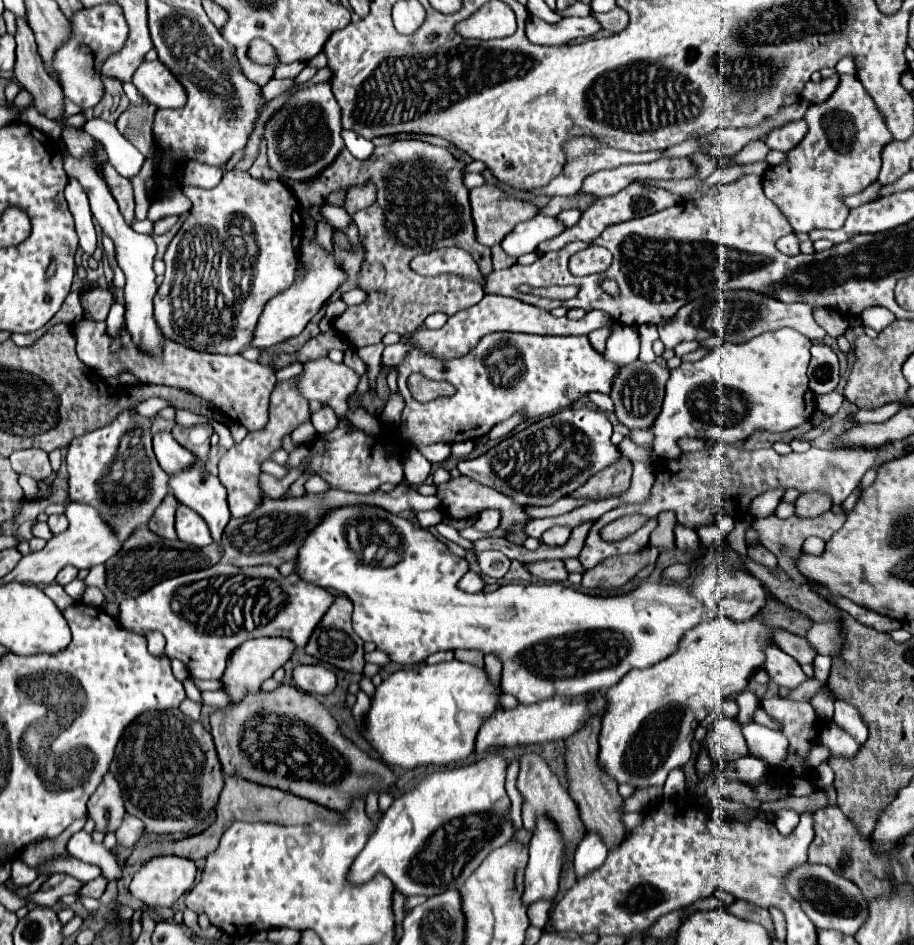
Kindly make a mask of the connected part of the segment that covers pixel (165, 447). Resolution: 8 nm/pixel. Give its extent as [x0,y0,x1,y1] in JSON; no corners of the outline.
[153,432,197,474]

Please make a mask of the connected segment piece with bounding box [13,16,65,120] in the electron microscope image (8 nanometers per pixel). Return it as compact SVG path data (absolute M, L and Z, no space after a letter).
M17 18L17 32L15 32L15 42L17 42L17 58L15 58L15 68L13 74L17 82L33 96L35 108L39 114L47 116L49 120L63 120L63 92L57 84L55 78L51 78L43 66L43 60L37 52L37 42L35 36L29 28L27 18Z

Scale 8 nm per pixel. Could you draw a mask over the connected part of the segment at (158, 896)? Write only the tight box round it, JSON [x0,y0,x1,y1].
[131,856,197,908]

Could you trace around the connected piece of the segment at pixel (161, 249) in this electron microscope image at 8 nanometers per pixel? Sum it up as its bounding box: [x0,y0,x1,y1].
[153,220,182,260]

